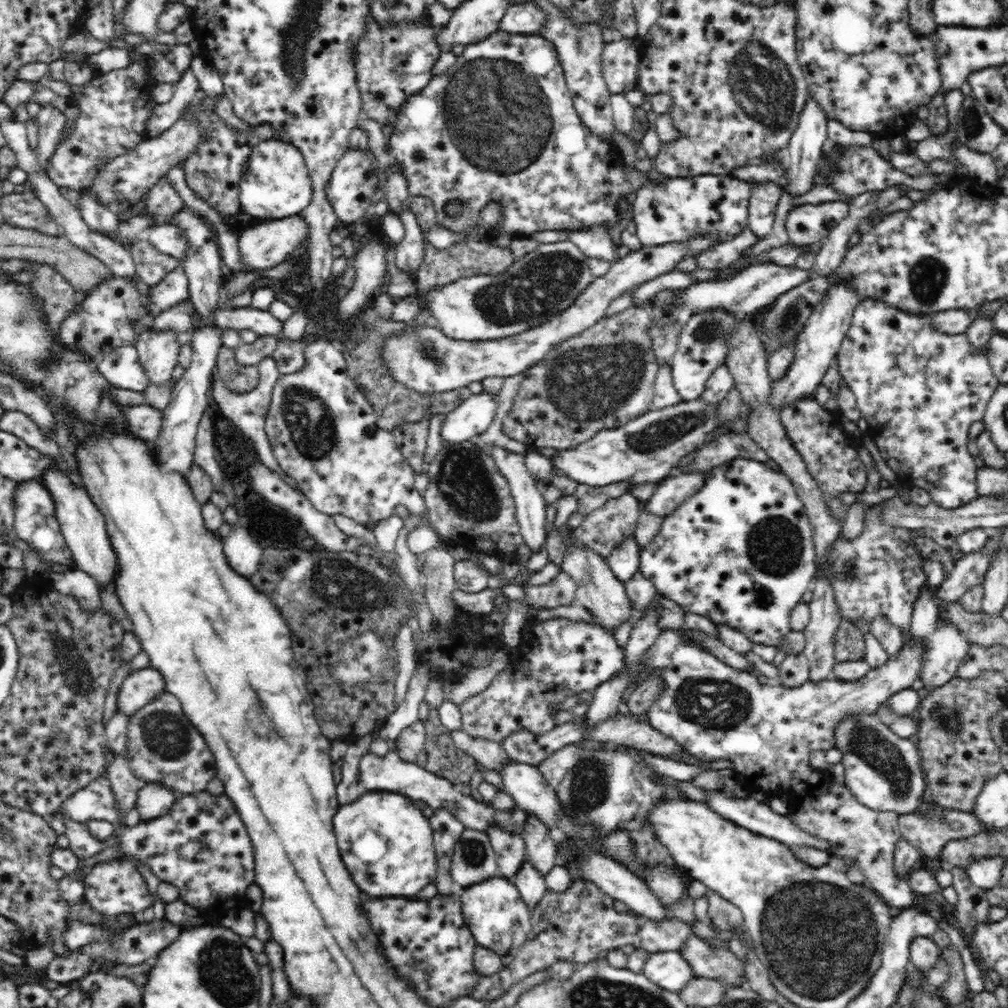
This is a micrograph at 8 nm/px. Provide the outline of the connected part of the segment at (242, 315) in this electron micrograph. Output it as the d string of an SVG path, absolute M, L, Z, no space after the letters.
M251 306L241 308L219 309L212 319L216 327L222 330L254 331L257 335L279 335L282 321L278 321L267 310L256 310Z

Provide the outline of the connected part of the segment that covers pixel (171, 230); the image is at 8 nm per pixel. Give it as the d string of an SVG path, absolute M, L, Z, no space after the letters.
M153 224L148 230L148 240L158 251L176 257L179 261L185 255L185 235L177 225Z

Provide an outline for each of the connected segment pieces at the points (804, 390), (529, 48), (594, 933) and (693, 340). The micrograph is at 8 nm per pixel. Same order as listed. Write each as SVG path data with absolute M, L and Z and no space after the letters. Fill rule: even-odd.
M840 276L832 282L832 286L821 297L821 301L813 308L806 326L796 336L792 344L794 358L788 372L780 380L772 382L772 396L770 403L774 409L781 412L784 405L789 405L802 397L814 398L816 387L822 382L828 367L836 361L837 352L840 350L848 328L850 328L852 314L861 303L858 289L854 288L854 277Z
M498 30L495 34L488 36L488 38L485 38L484 40L480 40L477 44L465 46L464 49L457 53L456 62L452 67L448 68L446 72L432 77L424 89L419 93L409 96L404 101L404 104L397 112L397 123L393 126L394 130L392 130L392 136L390 136L389 142L387 143L394 153L394 158L396 158L394 166L397 167L397 170L401 171L401 175L404 176L405 182L408 183L409 194L414 197L426 197L432 201L433 207L435 208L437 224L442 228L452 232L468 232L468 228L472 228L472 226L476 226L476 224L478 224L480 212L483 211L484 206L486 206L488 202L499 202L499 205L501 206L501 221L497 224L497 230L503 230L503 232L508 235L516 234L516 232L518 232L518 234L532 234L532 232L544 232L544 230L582 230L582 228L588 228L588 226L605 226L609 229L612 228L612 226L616 226L616 224L618 224L618 218L622 216L622 212L618 210L618 200L620 200L622 196L626 196L626 202L628 202L628 204L630 204L630 208L632 208L632 204L635 204L635 198L640 191L640 188L646 186L646 182L648 182L650 178L648 178L648 174L646 174L646 172L642 171L642 174L640 174L638 170L634 170L634 167L630 168L630 166L622 160L622 156L612 148L612 144L608 144L606 140L598 138L596 133L592 133L591 130L584 125L584 122L580 119L579 114L574 108L573 100L569 94L569 88L567 87L563 70L562 65L557 59L556 48L553 47L552 43L549 43L549 40L546 40L539 35L510 34ZM450 201L462 201L462 205L464 205L466 212L463 212L460 216L448 216L445 213L444 207Z
M574 881L564 892L548 890L544 893L543 898L531 910L531 934L518 953L514 953L514 960L495 974L480 975L473 997L476 1000L496 1000L512 986L536 972L548 970L553 964L590 963L598 959L600 952L621 949L624 945L646 950L649 954L679 950L690 934L693 934L692 925L677 918L661 924L638 914L618 912L614 908L613 898L604 893L594 881Z
M726 309L697 310L692 316L684 317L677 351L670 362L674 386L682 400L696 400L704 392L706 381L712 372L726 362L730 338L738 330L740 322L742 319L737 313Z

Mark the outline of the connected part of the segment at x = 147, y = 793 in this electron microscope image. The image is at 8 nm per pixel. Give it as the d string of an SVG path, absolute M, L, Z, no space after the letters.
M158 782L146 783L137 794L135 808L139 812L141 821L149 821L164 813L170 813L172 806L177 801L177 795L172 789Z

